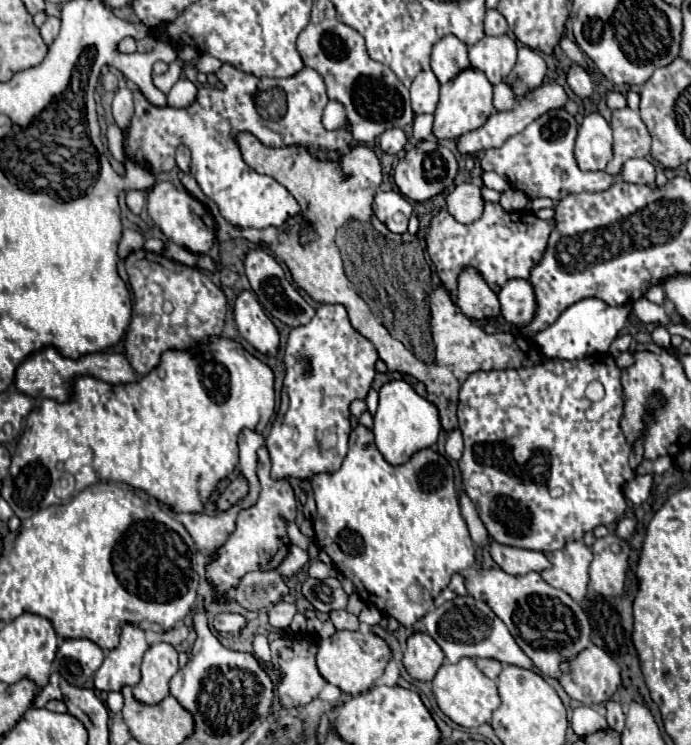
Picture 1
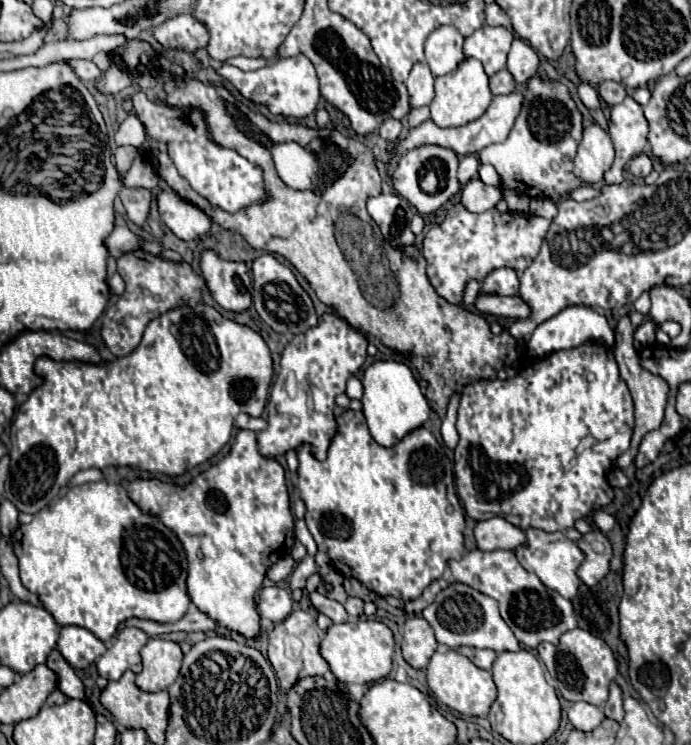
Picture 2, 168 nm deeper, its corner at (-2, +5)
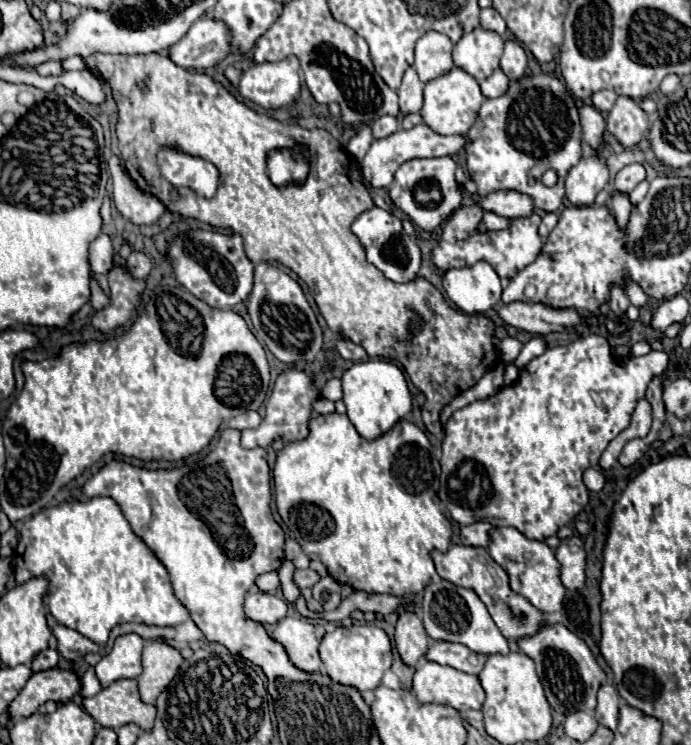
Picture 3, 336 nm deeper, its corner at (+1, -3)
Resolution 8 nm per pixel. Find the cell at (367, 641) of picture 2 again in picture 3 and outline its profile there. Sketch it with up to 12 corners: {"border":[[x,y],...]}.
{"border":[[338,626],[320,640],[328,676],[376,690],[392,666],[388,634]]}

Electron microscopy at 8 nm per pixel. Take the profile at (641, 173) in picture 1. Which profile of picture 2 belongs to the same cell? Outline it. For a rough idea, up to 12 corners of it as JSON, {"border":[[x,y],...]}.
{"border":[[639,154],[629,162],[635,178],[645,178],[653,170],[649,156]]}

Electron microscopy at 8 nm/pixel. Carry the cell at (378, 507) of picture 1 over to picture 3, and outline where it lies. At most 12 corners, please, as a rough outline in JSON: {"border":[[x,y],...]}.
{"border":[[314,416],[276,508],[354,590],[418,594],[448,550],[432,444]]}

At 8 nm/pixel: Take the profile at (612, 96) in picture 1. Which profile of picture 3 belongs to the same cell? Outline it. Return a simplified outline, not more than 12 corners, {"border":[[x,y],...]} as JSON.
{"border":[[600,90],[592,96],[592,106],[610,112],[616,98],[612,90]]}

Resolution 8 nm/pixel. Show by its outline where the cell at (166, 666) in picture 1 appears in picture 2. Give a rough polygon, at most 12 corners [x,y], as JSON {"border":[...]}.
{"border":[[149,638],[141,650],[143,692],[167,690],[179,676],[177,642]]}

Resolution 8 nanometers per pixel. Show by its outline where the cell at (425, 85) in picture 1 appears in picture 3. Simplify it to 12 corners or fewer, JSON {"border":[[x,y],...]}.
{"border":[[416,70],[404,72],[398,88],[400,112],[420,112],[422,90]]}

